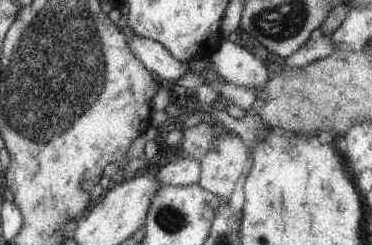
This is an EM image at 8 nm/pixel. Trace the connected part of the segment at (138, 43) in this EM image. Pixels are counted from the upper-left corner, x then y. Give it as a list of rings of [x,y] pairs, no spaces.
[[[134,34],[127,38],[130,51],[144,64],[150,73],[164,85],[174,85],[174,81],[189,71],[189,63],[178,61],[161,43]]]

